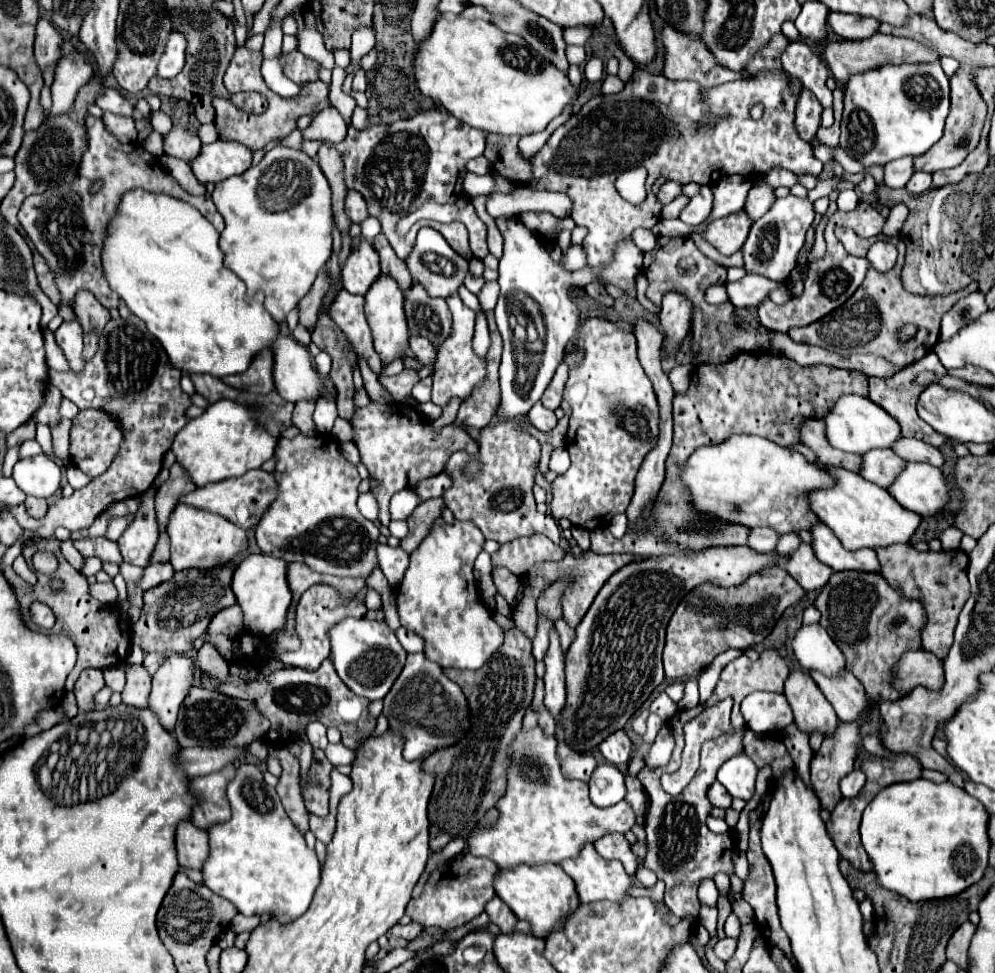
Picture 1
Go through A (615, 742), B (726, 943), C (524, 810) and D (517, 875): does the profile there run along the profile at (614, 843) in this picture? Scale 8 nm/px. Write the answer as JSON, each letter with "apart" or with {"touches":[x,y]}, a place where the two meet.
{"A":"apart","B":"apart","C":{"touches":[608,833]},"D":"apart"}

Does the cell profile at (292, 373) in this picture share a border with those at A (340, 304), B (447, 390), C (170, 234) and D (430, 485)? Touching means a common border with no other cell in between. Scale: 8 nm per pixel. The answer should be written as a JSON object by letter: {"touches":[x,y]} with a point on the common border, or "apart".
{"A":"apart","B":"apart","C":{"touches":[274,338]},"D":"apart"}

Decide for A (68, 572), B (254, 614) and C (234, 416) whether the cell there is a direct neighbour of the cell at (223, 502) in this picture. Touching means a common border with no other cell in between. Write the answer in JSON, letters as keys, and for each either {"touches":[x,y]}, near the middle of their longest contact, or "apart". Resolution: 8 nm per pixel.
{"A":"apart","B":"apart","C":{"touches":[228,478]}}

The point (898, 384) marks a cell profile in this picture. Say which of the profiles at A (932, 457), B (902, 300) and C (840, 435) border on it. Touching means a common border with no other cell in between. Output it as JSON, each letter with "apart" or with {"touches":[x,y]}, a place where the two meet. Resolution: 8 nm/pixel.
{"A":{"touches":[921,440]},"B":{"touches":[915,362]},"C":{"touches":[886,412]}}

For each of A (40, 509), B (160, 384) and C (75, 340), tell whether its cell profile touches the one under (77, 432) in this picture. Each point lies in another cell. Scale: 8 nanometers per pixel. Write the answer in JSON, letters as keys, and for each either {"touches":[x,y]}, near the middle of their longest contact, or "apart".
{"A":"apart","B":{"touches":[119,425]},"C":"apart"}

